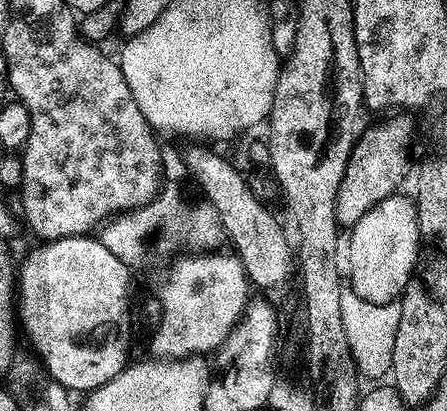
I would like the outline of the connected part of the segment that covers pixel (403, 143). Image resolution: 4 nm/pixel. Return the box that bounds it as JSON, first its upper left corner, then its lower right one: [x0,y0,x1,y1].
[335,113,415,228]

